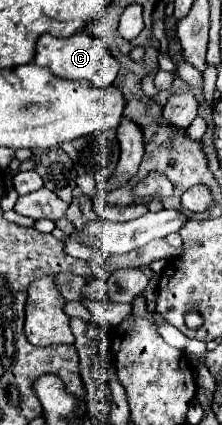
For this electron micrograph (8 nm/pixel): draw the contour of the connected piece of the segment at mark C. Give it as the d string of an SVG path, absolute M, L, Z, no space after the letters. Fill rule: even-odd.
M48 33L42 35L36 45L34 63L40 67L48 67L60 79L90 81L92 85L96 85L100 89L110 87L116 79L118 69L120 69L118 61L112 57L112 53L106 49L106 45L98 37L90 37L86 33L76 33L70 39L56 39Z

